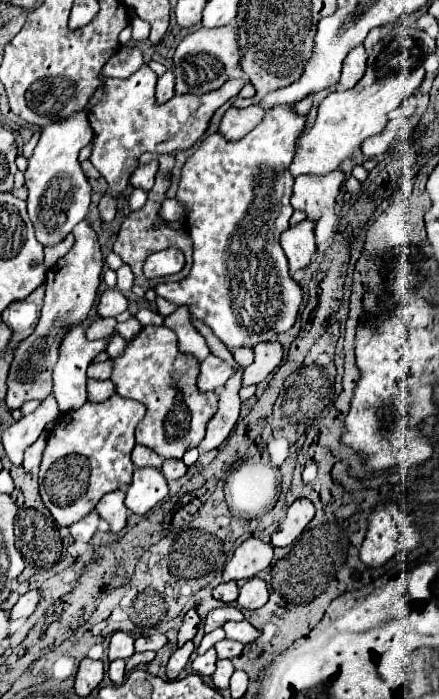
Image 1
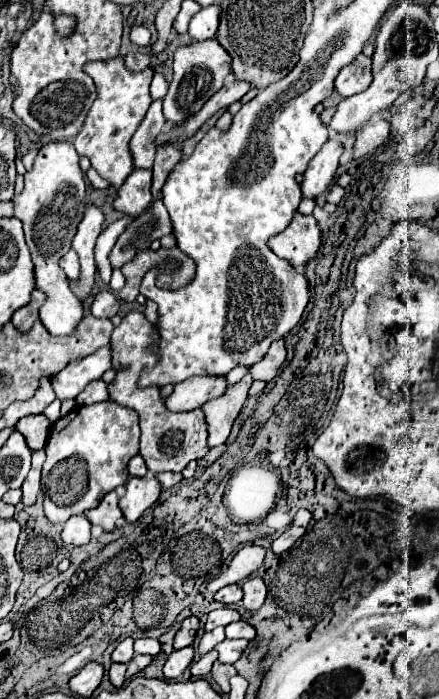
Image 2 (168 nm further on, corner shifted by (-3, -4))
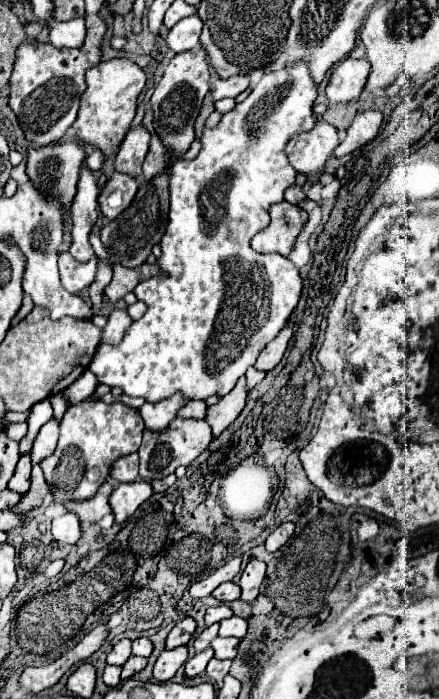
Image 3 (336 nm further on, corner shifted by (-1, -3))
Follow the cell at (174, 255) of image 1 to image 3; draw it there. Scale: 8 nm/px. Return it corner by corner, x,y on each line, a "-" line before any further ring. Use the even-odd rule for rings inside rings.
307,60
269,72
245,102
227,112
215,128
203,130
197,158
177,160
169,168
169,224
161,238
163,254
157,260
167,276
139,282
133,292
137,300
147,304
145,316
131,324
121,344
99,344
89,370
101,384
119,386
127,396
141,396
147,402
161,402
175,392
183,392
191,400
207,400
213,394
225,396
237,378
255,364
267,342
289,322
303,290
299,270
285,256
251,250
251,238
269,226
271,204
283,202
285,190
295,184
297,172
287,162
285,146
295,134
315,128
313,102
317,94
319,86
311,78

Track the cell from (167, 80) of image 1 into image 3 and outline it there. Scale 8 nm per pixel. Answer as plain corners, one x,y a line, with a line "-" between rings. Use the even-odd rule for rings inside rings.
143,124
129,130
115,156
115,170
141,178
141,166
149,152
149,142
151,142
151,134

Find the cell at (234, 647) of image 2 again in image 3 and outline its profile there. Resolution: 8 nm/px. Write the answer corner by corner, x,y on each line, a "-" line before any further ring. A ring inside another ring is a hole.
217,636
213,642
211,642
211,648
215,650
215,658
219,660
233,660
237,656
237,646
239,646
239,638
221,638

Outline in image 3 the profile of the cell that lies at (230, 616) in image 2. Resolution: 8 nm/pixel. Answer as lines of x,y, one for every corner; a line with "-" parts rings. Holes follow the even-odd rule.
225,604
221,606
215,606
215,608
207,608
207,614
205,614
205,626
211,626
215,622
221,622
225,618
231,618
233,616
233,610

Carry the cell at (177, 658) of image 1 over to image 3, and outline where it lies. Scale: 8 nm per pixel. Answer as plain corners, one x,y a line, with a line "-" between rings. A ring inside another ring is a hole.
187,646
163,650
155,662
153,678
159,682
169,682
175,676
175,672
179,670
179,666
183,666
185,662
187,662

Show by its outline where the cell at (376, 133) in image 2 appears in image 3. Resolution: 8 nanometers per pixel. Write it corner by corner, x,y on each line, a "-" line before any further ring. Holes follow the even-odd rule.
361,112
355,116
353,124
347,130
345,140
335,148
333,156
341,158
345,154
351,154
353,150
359,150
361,146
365,146
367,142
371,142
383,124
383,114
381,112

